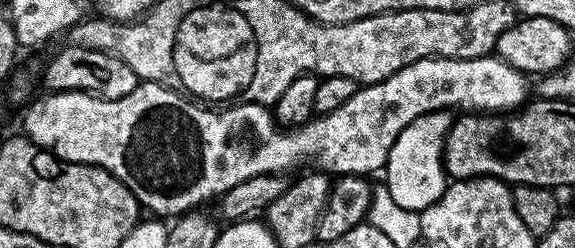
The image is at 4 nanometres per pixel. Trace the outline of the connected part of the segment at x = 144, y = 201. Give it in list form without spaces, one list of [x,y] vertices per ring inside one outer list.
[[[494,55],[473,59],[426,57],[409,67],[401,67],[401,71],[389,75],[389,79],[360,87],[350,99],[341,103],[341,107],[337,107],[337,111],[287,128],[277,124],[272,110],[265,105],[236,103],[216,111],[211,107],[200,107],[163,85],[145,81],[129,91],[129,95],[108,101],[93,93],[48,92],[43,95],[47,97],[39,97],[35,102],[32,100],[26,106],[22,132],[37,148],[52,153],[60,161],[96,165],[98,169],[109,171],[129,187],[144,210],[152,209],[155,212],[152,214],[174,218],[202,206],[199,204],[210,197],[218,198],[229,191],[229,187],[237,187],[237,183],[245,179],[253,179],[253,175],[283,175],[288,172],[286,169],[314,157],[319,164],[316,166],[331,175],[372,175],[378,169],[380,172],[387,164],[387,152],[393,147],[397,135],[405,131],[413,119],[440,111],[482,111],[490,114],[514,111],[528,100],[527,81],[528,74],[509,67],[509,63]]]

